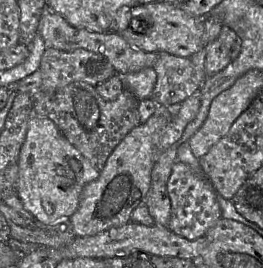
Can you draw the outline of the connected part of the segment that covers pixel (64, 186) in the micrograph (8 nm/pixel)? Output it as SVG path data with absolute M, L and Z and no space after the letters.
M39 116L29 119L18 158L16 194L38 221L51 225L70 219L79 206L83 188L99 175L100 171L62 135L53 121Z

